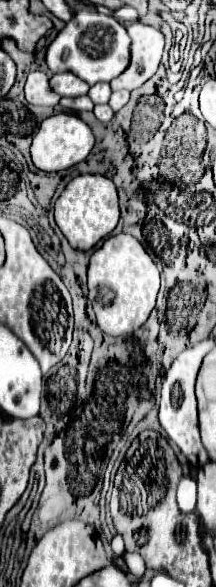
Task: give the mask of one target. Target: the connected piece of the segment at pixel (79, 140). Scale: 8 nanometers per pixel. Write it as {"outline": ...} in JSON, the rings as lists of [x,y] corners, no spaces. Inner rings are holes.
{"outline":[[[61,112],[61,114],[53,114],[49,118],[45,118],[39,126],[39,130],[33,136],[33,144],[31,144],[31,160],[33,164],[43,170],[43,172],[59,172],[59,170],[67,170],[75,164],[79,164],[81,160],[87,158],[87,154],[91,152],[95,144],[95,138],[91,134],[91,128],[75,114],[71,112]]]}

